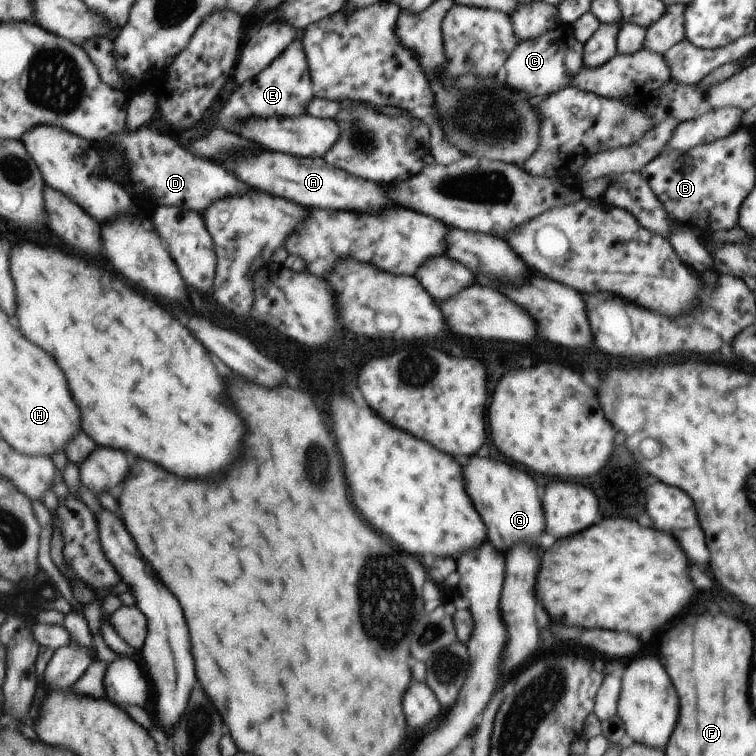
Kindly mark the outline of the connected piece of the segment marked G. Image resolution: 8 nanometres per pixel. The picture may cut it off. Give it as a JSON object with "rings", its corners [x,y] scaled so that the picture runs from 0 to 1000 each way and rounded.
{"rings":[[[631,606],[615,616],[615,630],[620,630],[620,656],[626,656],[626,667],[631,667],[631,677],[642,683],[642,693],[647,693],[647,717],[657,730],[668,733],[676,722],[689,717],[710,720],[721,693],[708,638],[668,611],[655,611],[647,606]]]}

